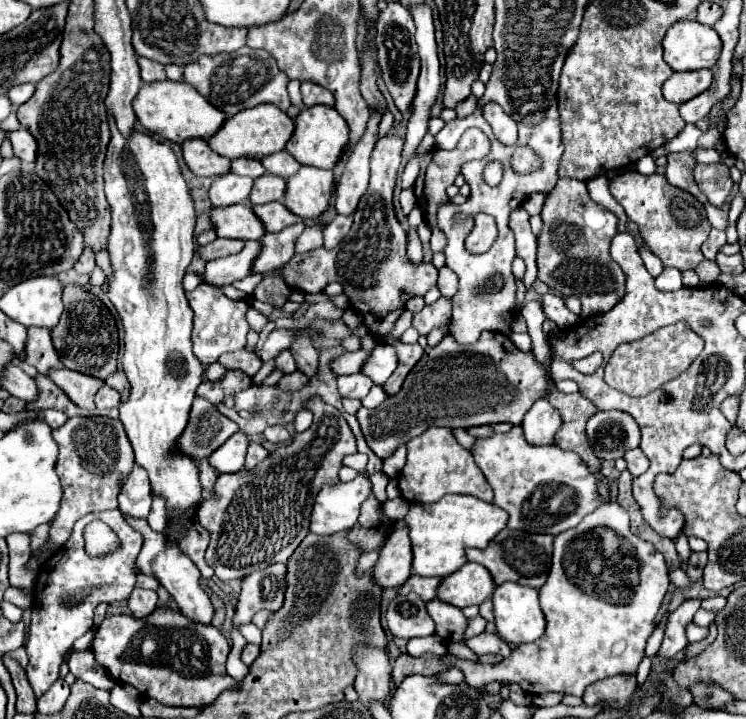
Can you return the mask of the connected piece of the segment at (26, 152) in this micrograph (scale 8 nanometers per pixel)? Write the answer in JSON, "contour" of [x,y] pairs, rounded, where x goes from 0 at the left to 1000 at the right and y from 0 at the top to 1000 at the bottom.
{"contour":[[[23,179],[9,188],[17,202],[17,213],[31,224],[31,227],[47,227],[50,224],[50,193],[36,179]]]}

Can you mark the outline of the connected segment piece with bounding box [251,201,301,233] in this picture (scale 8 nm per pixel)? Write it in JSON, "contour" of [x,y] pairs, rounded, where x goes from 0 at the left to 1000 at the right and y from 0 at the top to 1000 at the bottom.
{"contour":[[[366,280],[366,282],[355,282],[355,285],[339,285],[336,288],[339,296],[350,305],[350,310],[355,313],[358,324],[371,324],[385,313],[393,313],[398,307],[403,307],[403,302],[398,302],[395,296],[390,296],[379,282]]]}

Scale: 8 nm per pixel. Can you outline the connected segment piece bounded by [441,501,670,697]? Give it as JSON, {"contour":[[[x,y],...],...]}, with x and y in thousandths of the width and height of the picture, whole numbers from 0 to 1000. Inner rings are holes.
{"contour":[[[824,697],[806,702],[800,711],[790,713],[773,733],[749,741],[741,755],[741,786],[736,794],[736,803],[731,814],[723,819],[723,839],[728,847],[728,855],[733,855],[733,875],[731,880],[706,897],[693,897],[682,917],[674,917],[669,922],[631,922],[623,917],[615,917],[605,908],[591,914],[591,922],[597,922],[605,930],[615,930],[623,939],[625,950],[633,955],[647,955],[655,947],[672,947],[672,950],[693,950],[698,958],[709,967],[725,967],[736,961],[760,964],[779,969],[784,955],[827,939],[827,936],[851,936],[857,919],[862,917],[865,894],[870,883],[878,878],[878,858],[886,847],[889,830],[894,825],[898,808],[889,780],[889,772],[867,752],[859,752],[843,739],[843,716],[835,705],[830,705]],[[798,736],[819,736],[824,747],[843,755],[843,761],[811,761],[806,747],[795,747]]]}

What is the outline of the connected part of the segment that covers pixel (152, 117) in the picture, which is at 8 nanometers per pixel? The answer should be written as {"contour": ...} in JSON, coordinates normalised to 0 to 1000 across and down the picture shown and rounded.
{"contour":[[[227,110],[192,115],[184,135],[178,138],[178,152],[186,171],[197,182],[235,199],[245,199],[248,193],[256,191],[280,193],[302,166],[302,160],[294,152],[288,152],[264,124],[259,124],[245,113],[227,113]]]}

